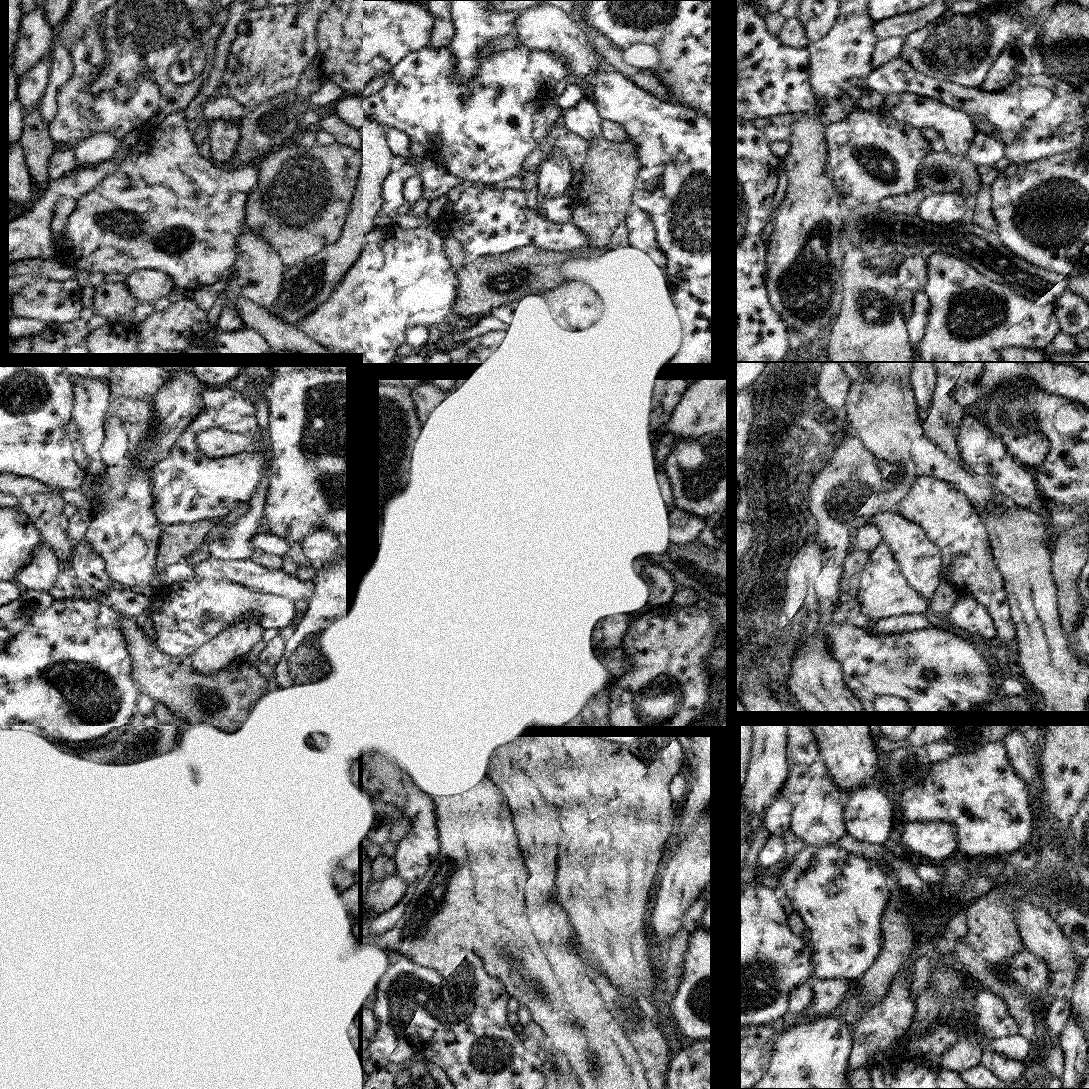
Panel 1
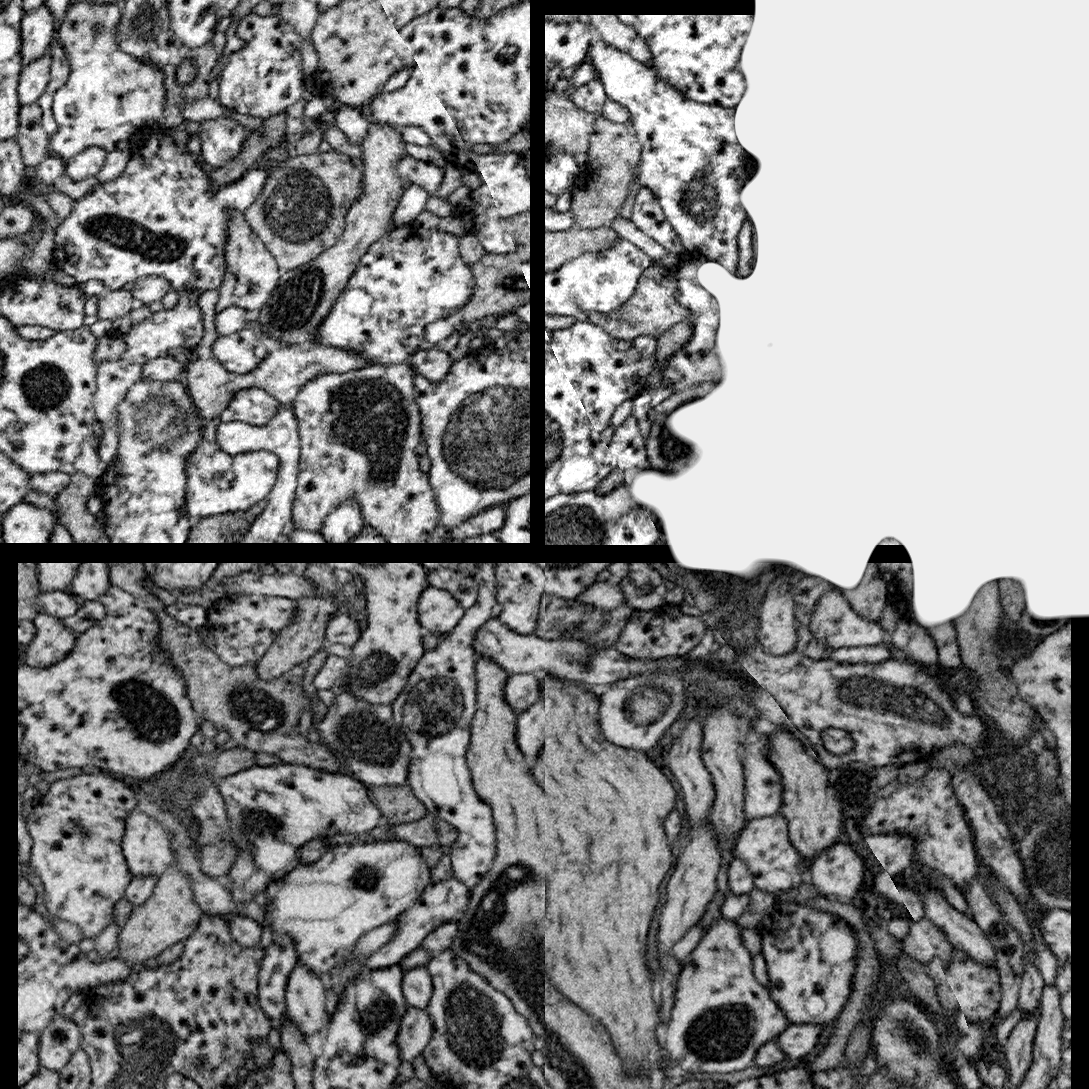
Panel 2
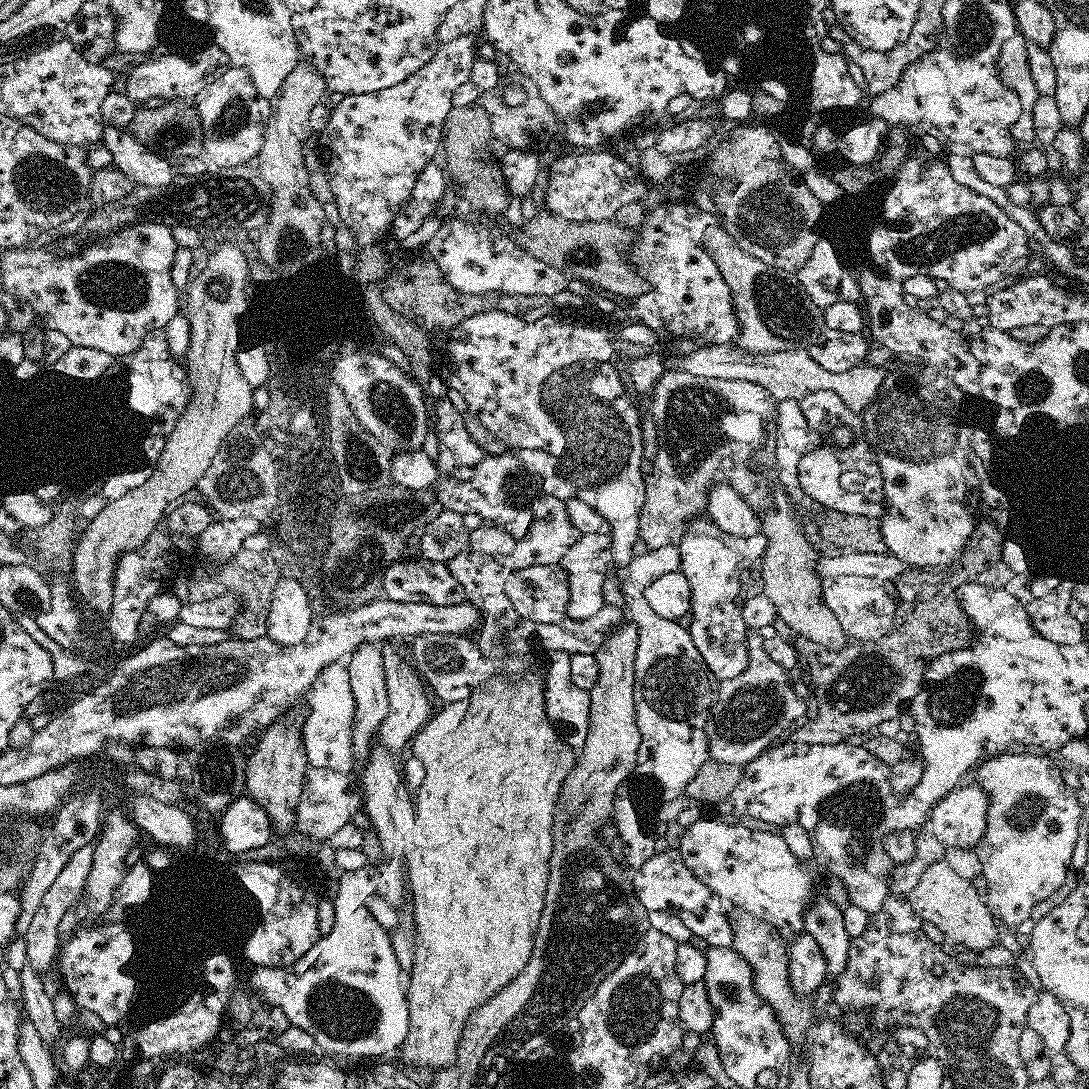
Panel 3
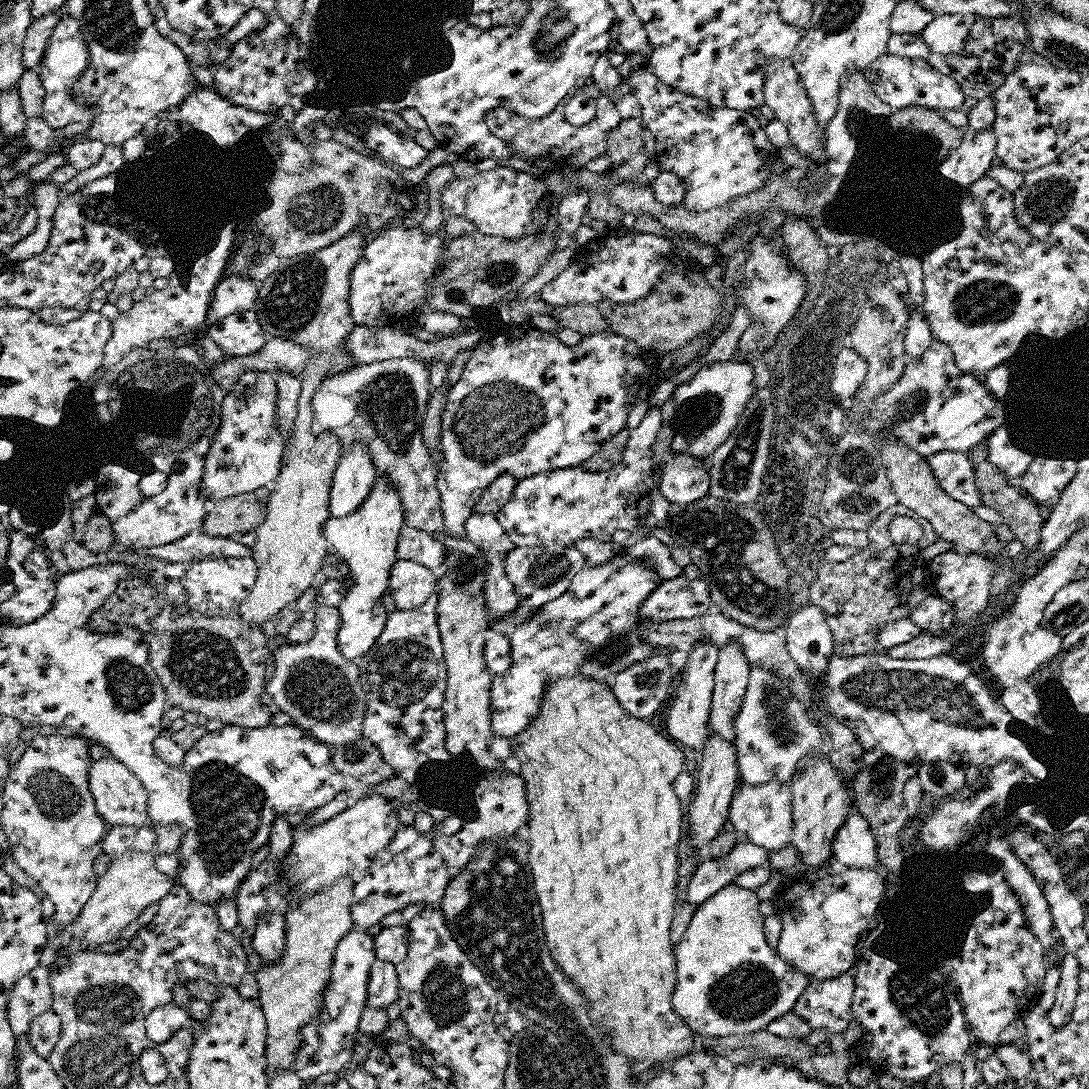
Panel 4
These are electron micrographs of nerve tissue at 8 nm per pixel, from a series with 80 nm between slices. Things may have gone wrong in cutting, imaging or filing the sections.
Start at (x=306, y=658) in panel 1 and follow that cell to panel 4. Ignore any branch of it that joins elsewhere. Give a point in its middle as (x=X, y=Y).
(x=367, y=540)

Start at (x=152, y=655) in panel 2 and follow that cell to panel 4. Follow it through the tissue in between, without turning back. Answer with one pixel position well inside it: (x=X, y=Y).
(x=58, y=672)

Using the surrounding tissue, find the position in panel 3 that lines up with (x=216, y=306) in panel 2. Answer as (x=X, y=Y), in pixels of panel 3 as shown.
(x=858, y=308)

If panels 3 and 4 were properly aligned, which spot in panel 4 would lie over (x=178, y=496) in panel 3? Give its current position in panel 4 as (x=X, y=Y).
(x=918, y=512)

